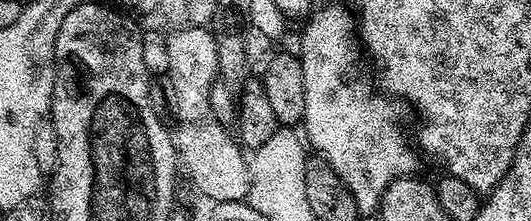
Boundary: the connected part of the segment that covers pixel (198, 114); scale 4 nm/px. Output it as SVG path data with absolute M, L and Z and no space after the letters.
M179 26L175 33L167 36L169 46L169 83L173 93L173 139L177 149L177 160L187 171L189 179L195 183L195 188L203 196L208 196L211 202L240 202L248 199L250 190L250 170L248 157L241 147L240 141L223 129L215 108L211 105L211 87L217 84L219 63L217 62L217 42L207 26Z

